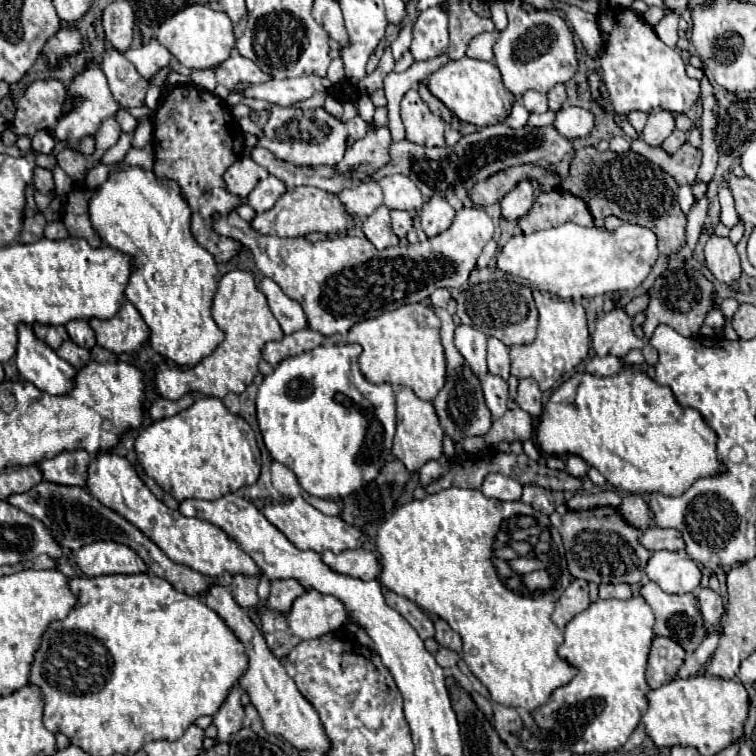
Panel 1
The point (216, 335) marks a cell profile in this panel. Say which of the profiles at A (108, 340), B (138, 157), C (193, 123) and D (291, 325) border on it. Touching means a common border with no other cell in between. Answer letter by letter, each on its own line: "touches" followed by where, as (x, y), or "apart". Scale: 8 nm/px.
A: touches (141, 317)
B: touches (137, 166)
C: touches (191, 214)
D: apart

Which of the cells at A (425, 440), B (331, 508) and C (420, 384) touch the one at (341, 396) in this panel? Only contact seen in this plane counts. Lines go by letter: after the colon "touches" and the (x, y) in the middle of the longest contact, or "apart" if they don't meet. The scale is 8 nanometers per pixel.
A: touches (395, 422)
B: touches (318, 496)
C: touches (362, 372)

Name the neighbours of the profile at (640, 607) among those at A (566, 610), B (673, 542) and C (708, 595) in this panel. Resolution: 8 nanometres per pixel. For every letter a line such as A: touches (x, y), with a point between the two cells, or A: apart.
A: touches (575, 615)
B: apart
C: apart

